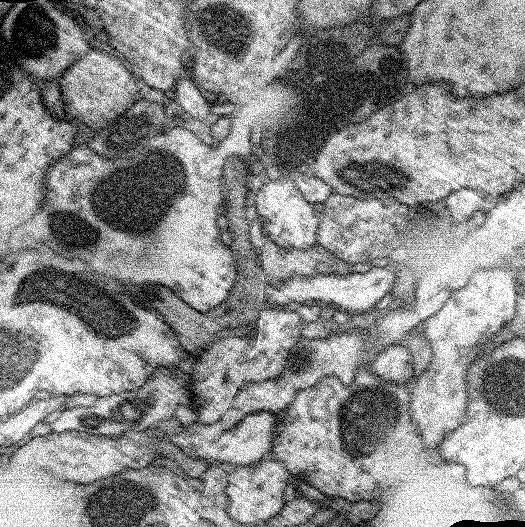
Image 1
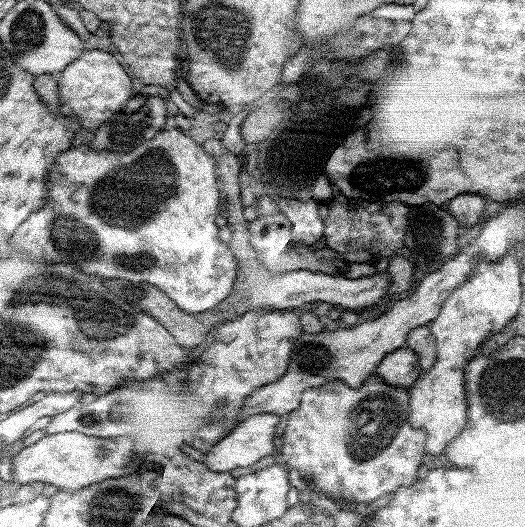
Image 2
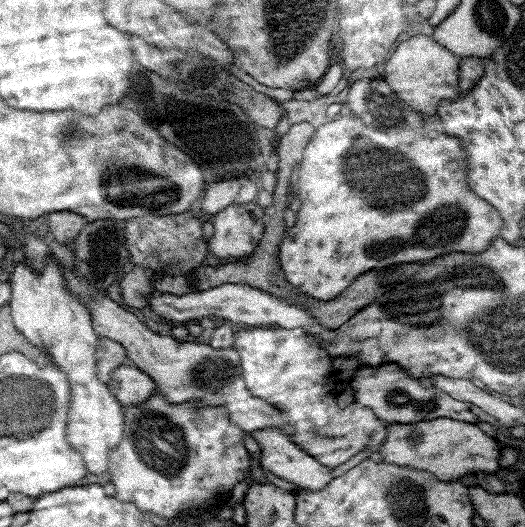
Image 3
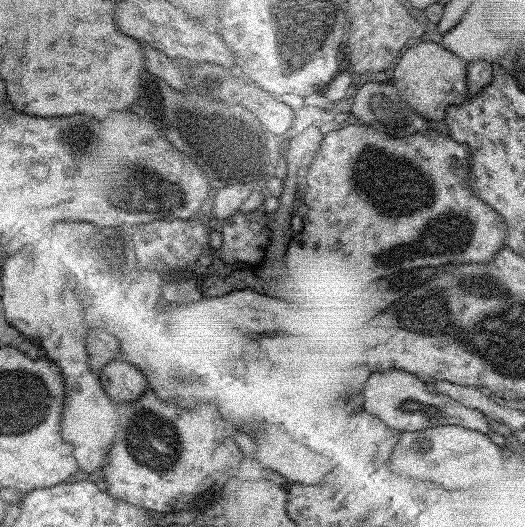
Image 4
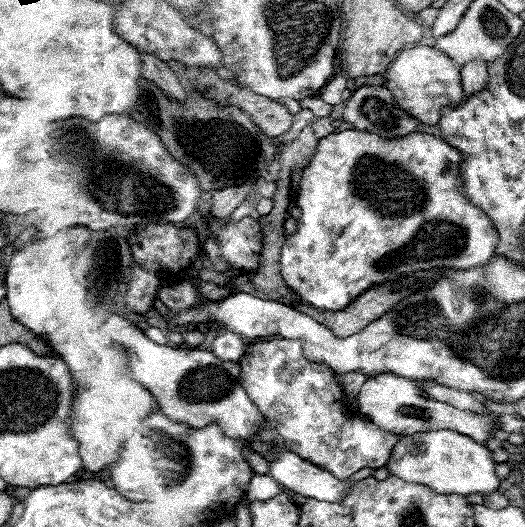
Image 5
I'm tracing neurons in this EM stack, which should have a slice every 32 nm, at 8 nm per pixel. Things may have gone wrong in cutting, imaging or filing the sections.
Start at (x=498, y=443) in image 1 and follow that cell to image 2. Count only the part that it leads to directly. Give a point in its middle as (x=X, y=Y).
(x=522, y=406)

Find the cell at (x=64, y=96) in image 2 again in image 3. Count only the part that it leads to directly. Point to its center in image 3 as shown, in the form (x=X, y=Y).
(x=421, y=72)

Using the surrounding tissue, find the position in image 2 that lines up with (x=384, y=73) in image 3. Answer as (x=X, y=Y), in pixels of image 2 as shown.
(x=133, y=88)

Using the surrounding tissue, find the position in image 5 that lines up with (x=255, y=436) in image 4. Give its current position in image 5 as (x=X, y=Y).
(x=265, y=453)

